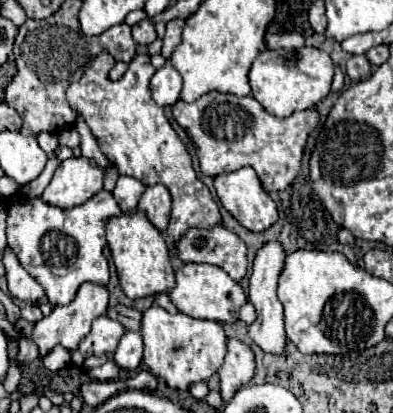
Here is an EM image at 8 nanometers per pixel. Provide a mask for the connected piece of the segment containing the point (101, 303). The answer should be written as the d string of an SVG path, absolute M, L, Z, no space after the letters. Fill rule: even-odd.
M82 284L76 298L68 304L68 306L56 306L50 316L42 318L40 322L36 322L34 326L34 332L32 332L32 340L36 340L38 344L38 350L40 350L40 356L44 358L54 346L62 346L66 350L76 350L80 340L90 332L90 326L92 322L102 316L108 308L108 290L106 286L98 286L98 284Z

